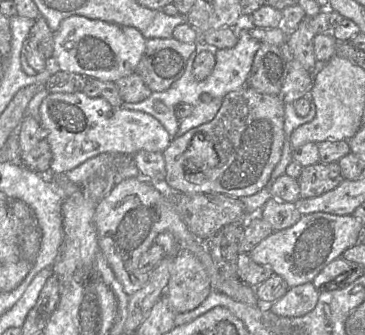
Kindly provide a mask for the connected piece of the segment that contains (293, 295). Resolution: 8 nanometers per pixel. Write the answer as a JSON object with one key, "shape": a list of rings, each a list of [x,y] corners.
{"shape":[[[308,282],[289,288],[283,297],[266,306],[280,317],[301,317],[316,307],[319,294],[313,282]]]}

